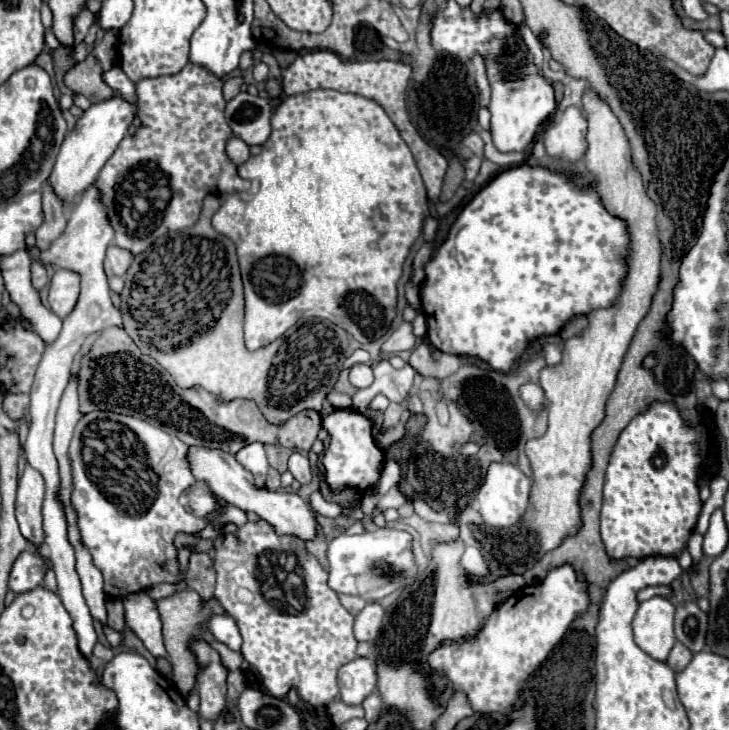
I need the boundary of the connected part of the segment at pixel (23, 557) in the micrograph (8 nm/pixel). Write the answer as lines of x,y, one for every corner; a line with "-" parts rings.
27,548
19,554
19,558
13,564
13,570
9,576
9,588
15,594
29,592
43,582
47,570
49,570
49,562
35,550

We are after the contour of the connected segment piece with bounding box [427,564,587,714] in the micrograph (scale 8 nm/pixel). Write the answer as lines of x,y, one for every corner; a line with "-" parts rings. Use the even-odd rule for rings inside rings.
561,564
559,568
553,568
539,584
523,586
505,602
497,604
475,636
465,636
461,640
445,640
443,644
439,644
439,648
435,648
431,656
427,656
427,662
431,664
431,670
443,672
443,676
453,682
455,692
463,692
467,696
475,712
505,712
517,702
525,680
543,664
547,654
561,642
569,626
583,612
587,612
587,584
583,584
583,580
575,576
575,568
571,568
571,564

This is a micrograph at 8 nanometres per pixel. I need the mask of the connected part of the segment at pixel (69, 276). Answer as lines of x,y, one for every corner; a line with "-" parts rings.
57,270
49,286
49,304
59,318
67,318
79,300
79,276
69,270

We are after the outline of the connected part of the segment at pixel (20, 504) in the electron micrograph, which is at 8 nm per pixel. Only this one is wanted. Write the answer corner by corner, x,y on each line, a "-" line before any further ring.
27,466
19,482
19,490
17,490
15,516
19,522
19,530
23,532
23,538
37,550
41,550
43,536
45,536
43,516
41,516
43,492
45,492
43,476
31,466

